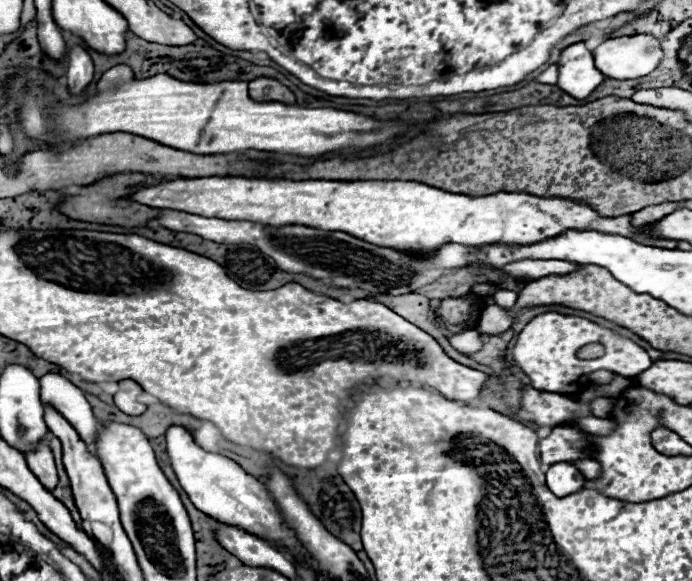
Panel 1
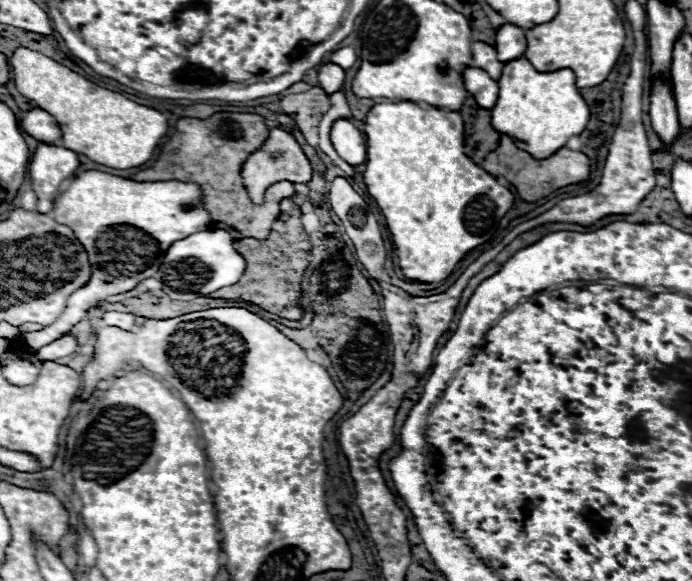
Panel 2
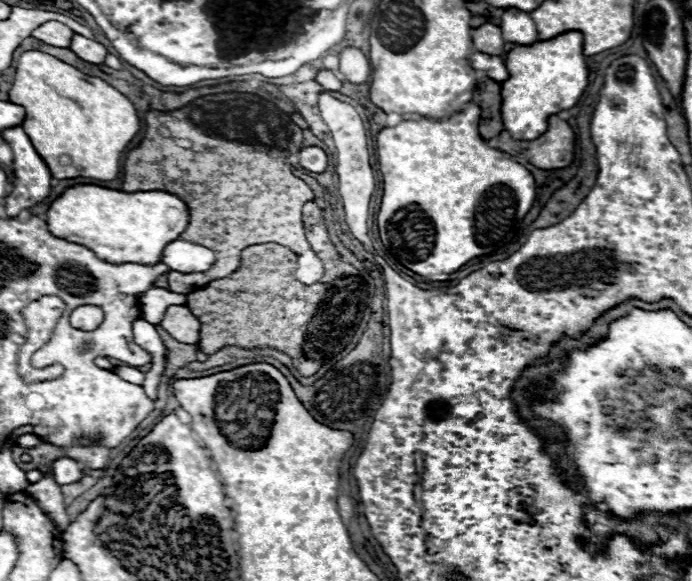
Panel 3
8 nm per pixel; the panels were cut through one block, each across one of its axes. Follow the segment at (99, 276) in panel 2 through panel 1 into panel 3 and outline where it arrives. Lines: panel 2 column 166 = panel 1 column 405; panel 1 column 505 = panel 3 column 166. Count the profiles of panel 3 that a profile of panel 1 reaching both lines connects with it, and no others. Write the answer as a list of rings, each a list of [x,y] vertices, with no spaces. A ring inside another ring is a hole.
[[[76,184],[66,188],[48,208],[46,212],[46,224],[52,236],[88,246],[100,260],[106,262],[140,262],[142,266],[154,266],[154,262],[160,262],[162,250],[168,242],[176,240],[188,226],[190,212],[188,206],[176,198],[174,194],[162,192],[162,190],[148,190],[148,192],[118,192],[94,184]]]

